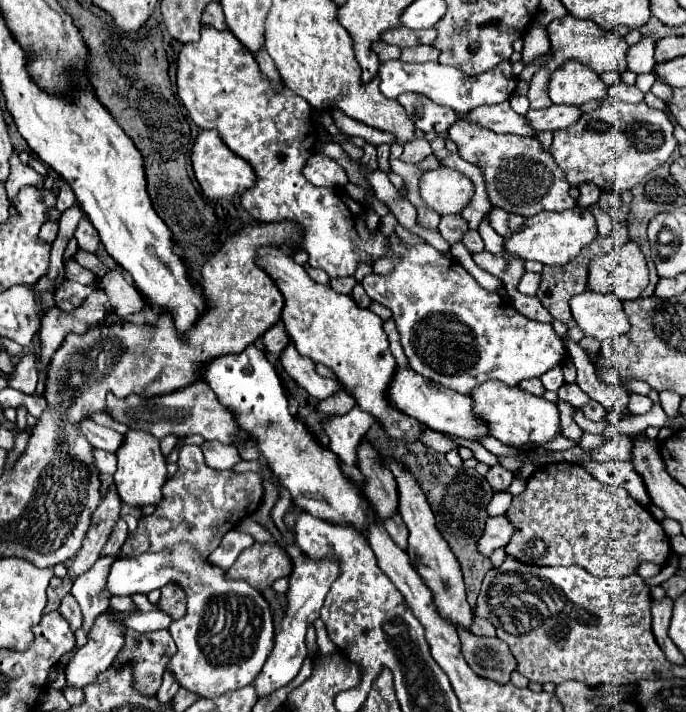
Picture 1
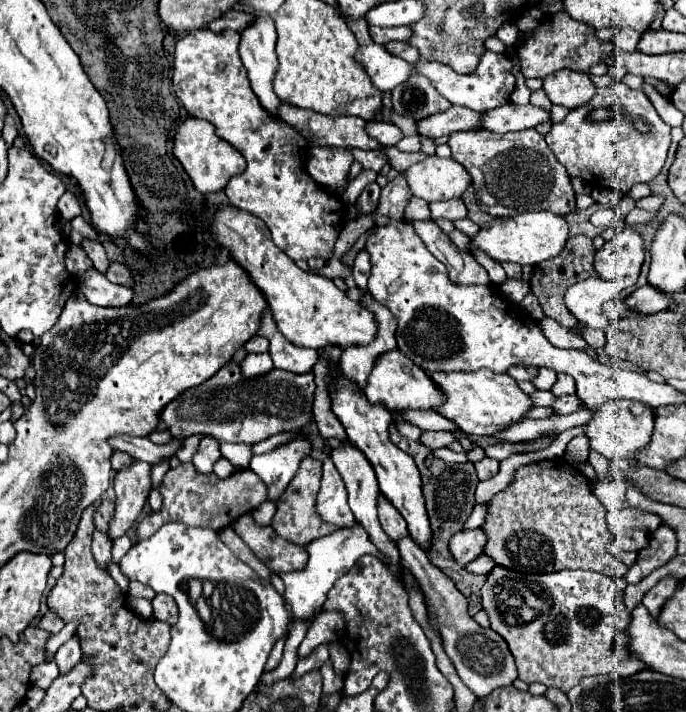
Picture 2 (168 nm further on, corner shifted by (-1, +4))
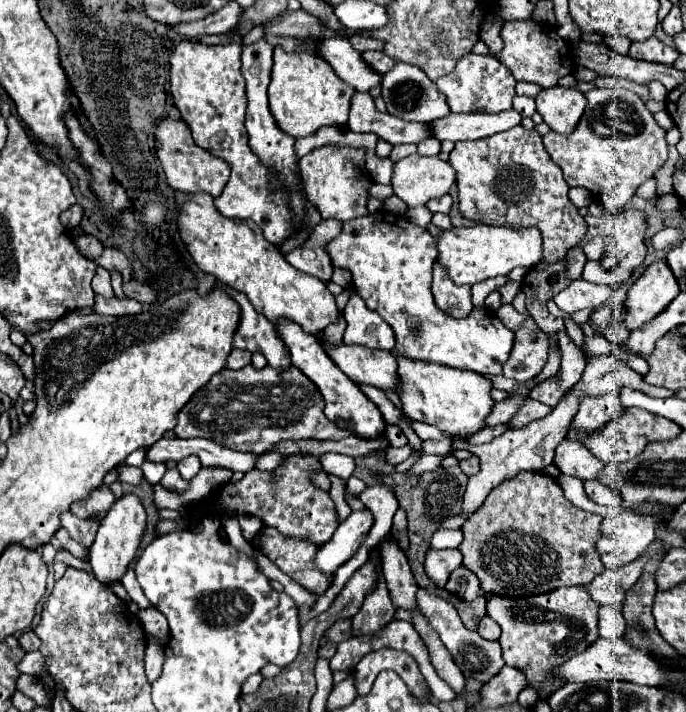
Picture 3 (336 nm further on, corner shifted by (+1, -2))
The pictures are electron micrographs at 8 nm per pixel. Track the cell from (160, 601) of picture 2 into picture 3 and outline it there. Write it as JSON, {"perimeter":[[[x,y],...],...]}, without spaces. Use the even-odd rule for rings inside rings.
{"perimeter":[[[147,607],[147,609],[143,609],[143,611],[137,613],[137,619],[141,621],[143,629],[149,635],[155,635],[157,639],[167,639],[169,637],[169,623],[167,623],[165,615],[159,609]]]}

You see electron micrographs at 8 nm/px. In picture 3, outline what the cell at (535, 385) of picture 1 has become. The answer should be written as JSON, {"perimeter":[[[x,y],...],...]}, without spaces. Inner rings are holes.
{"perimeter":[[[527,319],[519,331],[515,331],[513,351],[503,365],[503,375],[515,381],[529,381],[539,375],[549,357],[547,335]]]}

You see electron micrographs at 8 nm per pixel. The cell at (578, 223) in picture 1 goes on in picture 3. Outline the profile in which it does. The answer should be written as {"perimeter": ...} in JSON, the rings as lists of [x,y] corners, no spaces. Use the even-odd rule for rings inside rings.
{"perimeter":[[[475,225],[453,231],[443,231],[437,239],[439,261],[449,271],[449,277],[457,283],[475,285],[483,279],[509,275],[515,267],[533,267],[543,259],[543,239],[537,227],[503,227],[503,225]]]}

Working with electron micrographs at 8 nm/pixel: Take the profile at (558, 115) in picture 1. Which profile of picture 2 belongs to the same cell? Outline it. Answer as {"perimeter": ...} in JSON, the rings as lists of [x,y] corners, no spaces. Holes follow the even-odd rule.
{"perimeter":[[[507,103],[497,109],[485,111],[481,115],[481,129],[487,129],[493,133],[507,133],[507,131],[529,129],[543,121],[549,121],[549,111],[537,109],[535,105]]]}

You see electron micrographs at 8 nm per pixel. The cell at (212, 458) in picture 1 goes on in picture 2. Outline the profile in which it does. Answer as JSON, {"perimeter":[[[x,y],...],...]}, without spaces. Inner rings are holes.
{"perimeter":[[[205,437],[205,439],[199,443],[199,447],[197,447],[191,463],[193,463],[193,467],[195,467],[199,473],[211,473],[215,461],[217,461],[219,457],[221,457],[221,453],[219,453],[217,441],[215,441],[213,437]]]}

